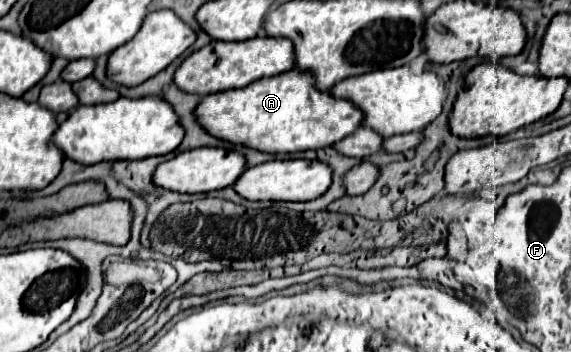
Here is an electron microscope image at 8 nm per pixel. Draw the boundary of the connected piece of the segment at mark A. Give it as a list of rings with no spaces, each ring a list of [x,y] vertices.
[[[294,68],[276,78],[260,78],[260,82],[240,90],[204,96],[200,106],[196,106],[196,118],[214,138],[260,152],[290,154],[332,146],[360,126],[362,112],[348,100],[336,100],[316,90],[312,74]]]

